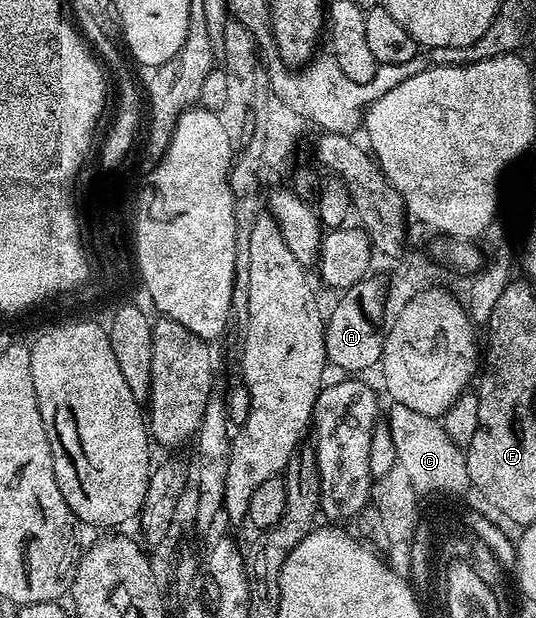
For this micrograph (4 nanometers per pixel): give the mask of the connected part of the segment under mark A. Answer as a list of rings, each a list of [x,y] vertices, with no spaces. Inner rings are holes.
[[[365,278],[359,280],[354,286],[345,289],[339,296],[340,300],[335,304],[331,314],[328,314],[325,323],[325,352],[327,361],[342,369],[348,370],[350,374],[362,374],[360,372],[377,367],[381,363],[383,352],[383,333],[376,330],[376,321],[379,320],[379,314],[384,310],[384,288],[376,280]]]

